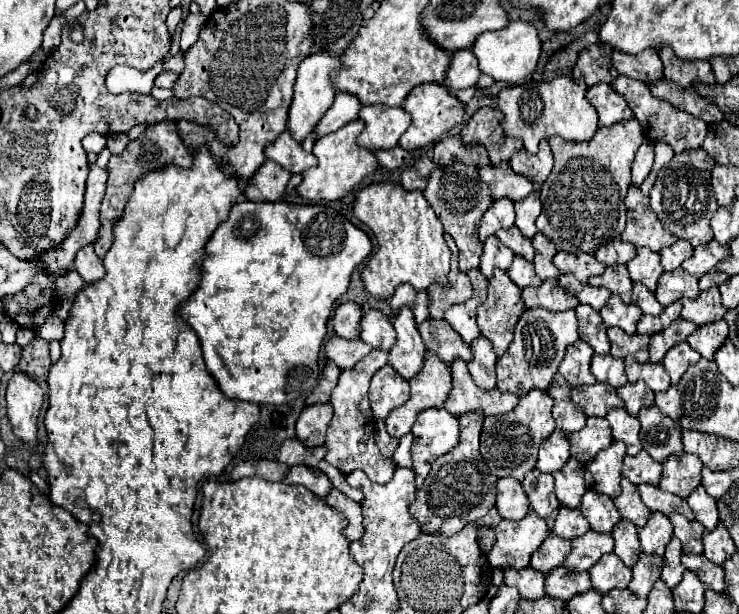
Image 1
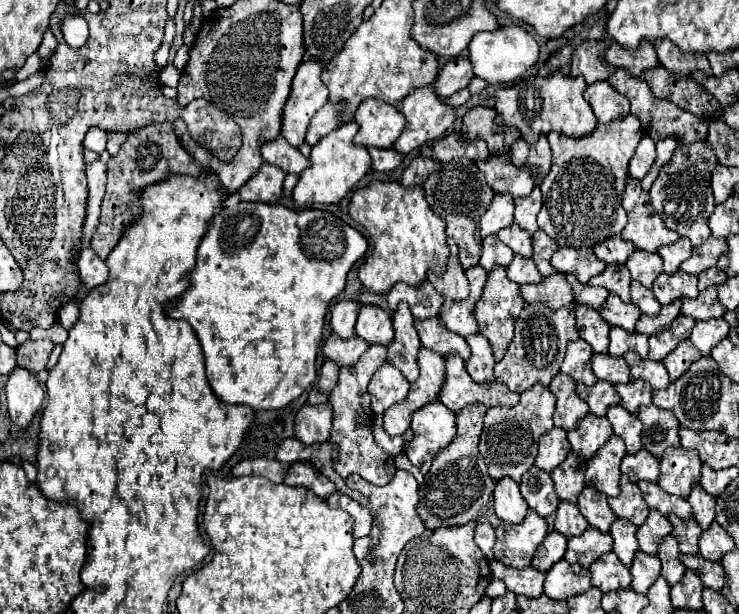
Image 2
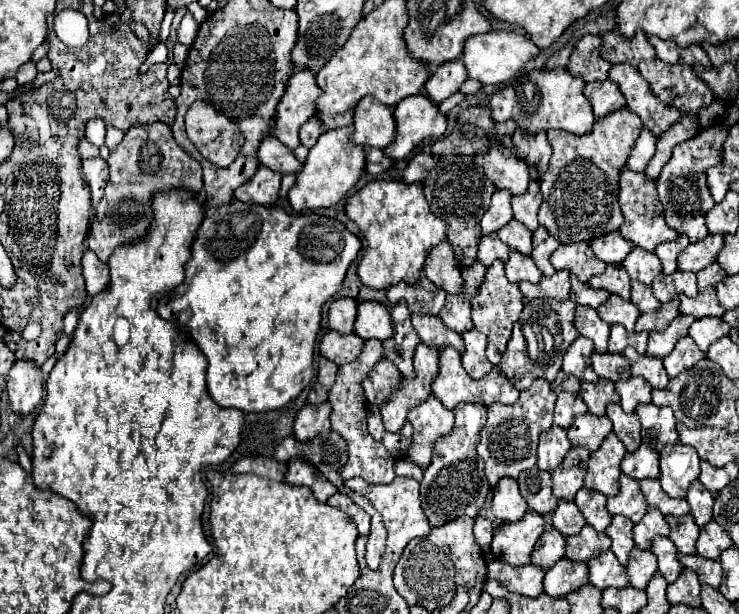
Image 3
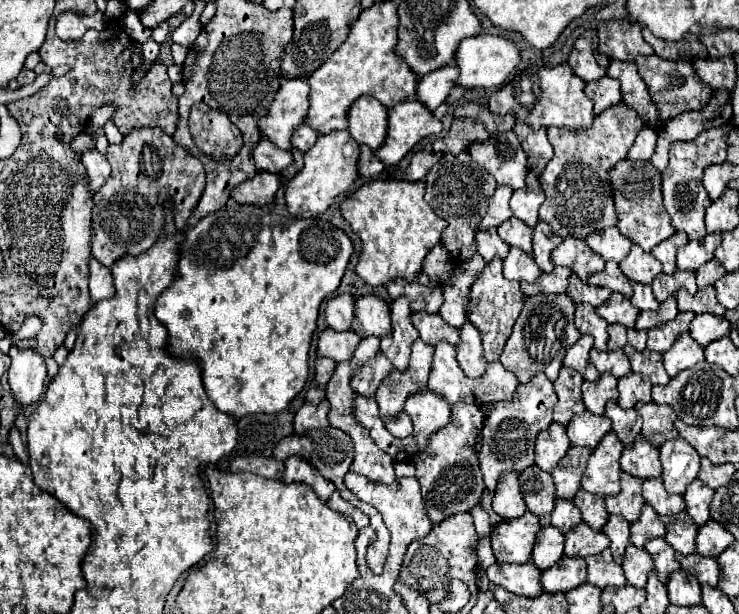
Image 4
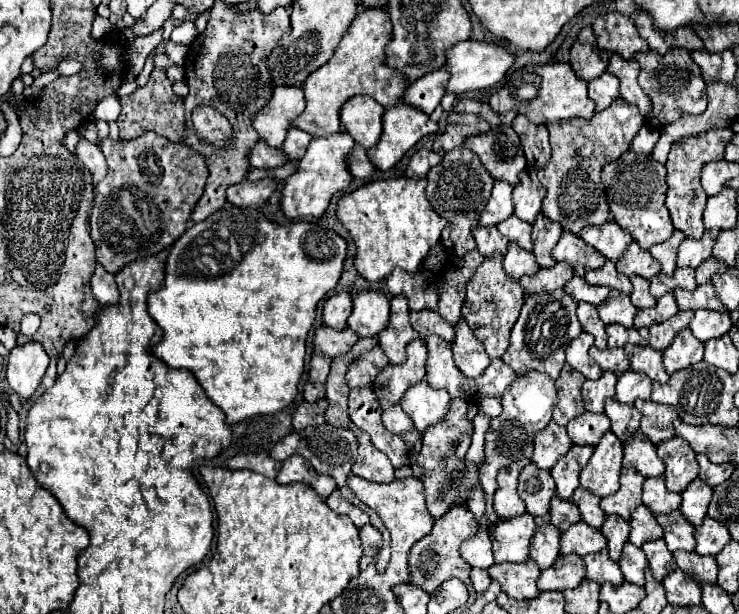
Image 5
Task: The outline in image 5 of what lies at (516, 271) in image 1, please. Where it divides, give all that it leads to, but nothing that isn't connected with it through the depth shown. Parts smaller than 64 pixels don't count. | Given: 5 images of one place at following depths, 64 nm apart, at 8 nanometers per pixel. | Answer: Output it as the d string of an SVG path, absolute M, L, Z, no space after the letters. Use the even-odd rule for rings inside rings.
M510 242L508 244L508 252L504 254L504 270L508 272L508 276L512 276L514 280L520 280L522 276L532 276L538 272L538 264L532 252L520 248L518 244Z

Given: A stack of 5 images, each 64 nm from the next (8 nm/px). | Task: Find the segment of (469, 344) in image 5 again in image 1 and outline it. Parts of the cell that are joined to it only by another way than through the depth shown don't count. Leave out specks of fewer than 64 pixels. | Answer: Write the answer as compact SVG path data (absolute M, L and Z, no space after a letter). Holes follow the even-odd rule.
M478 336L472 344L472 354L474 358L468 362L468 370L474 378L474 382L482 388L492 388L496 386L496 372L494 372L494 366L496 366L496 354L492 350L492 342L484 336Z

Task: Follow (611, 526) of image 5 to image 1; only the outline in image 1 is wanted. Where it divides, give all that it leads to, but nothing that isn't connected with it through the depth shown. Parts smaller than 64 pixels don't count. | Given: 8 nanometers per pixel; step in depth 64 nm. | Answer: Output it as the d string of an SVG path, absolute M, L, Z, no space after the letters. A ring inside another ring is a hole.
M620 520L614 530L612 530L612 538L616 542L614 546L614 554L628 566L632 568L632 564L636 564L642 548L638 544L638 530L632 522L628 520Z

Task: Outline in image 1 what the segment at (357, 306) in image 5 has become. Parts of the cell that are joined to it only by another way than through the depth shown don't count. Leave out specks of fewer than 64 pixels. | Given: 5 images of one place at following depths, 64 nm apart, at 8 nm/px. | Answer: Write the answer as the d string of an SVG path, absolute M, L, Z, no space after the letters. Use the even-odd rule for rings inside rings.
M368 310L360 320L360 340L370 344L372 348L390 350L396 340L396 332L386 314L382 314L380 310Z

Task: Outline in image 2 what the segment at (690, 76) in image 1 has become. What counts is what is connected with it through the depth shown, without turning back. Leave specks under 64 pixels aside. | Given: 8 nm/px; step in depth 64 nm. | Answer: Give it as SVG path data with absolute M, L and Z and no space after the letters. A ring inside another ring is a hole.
M654 40L654 48L658 52L660 64L674 72L676 76L686 76L692 74L694 70L702 70L706 74L712 74L712 68L708 64L708 58L704 54L694 54L694 52L680 52L672 42L668 40Z

